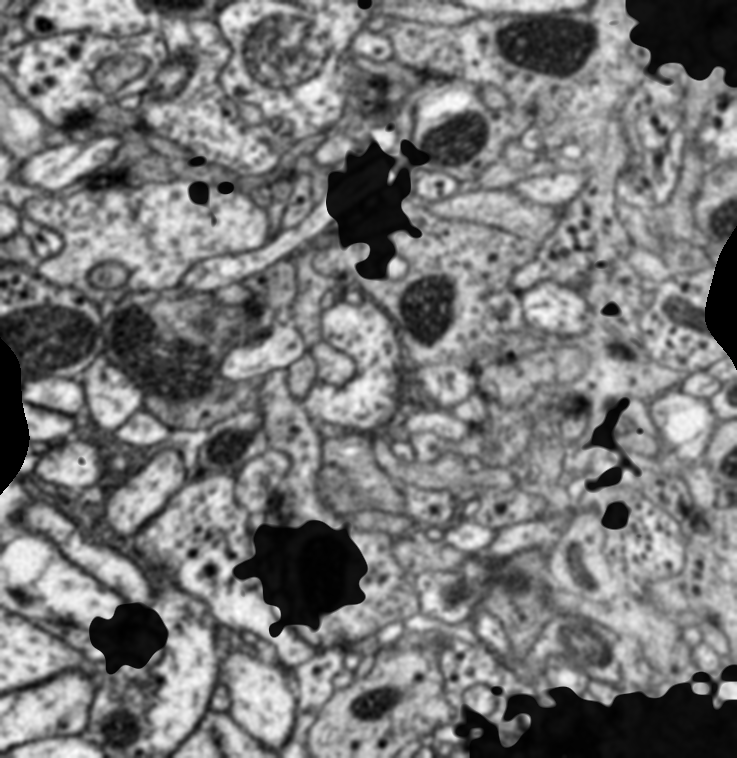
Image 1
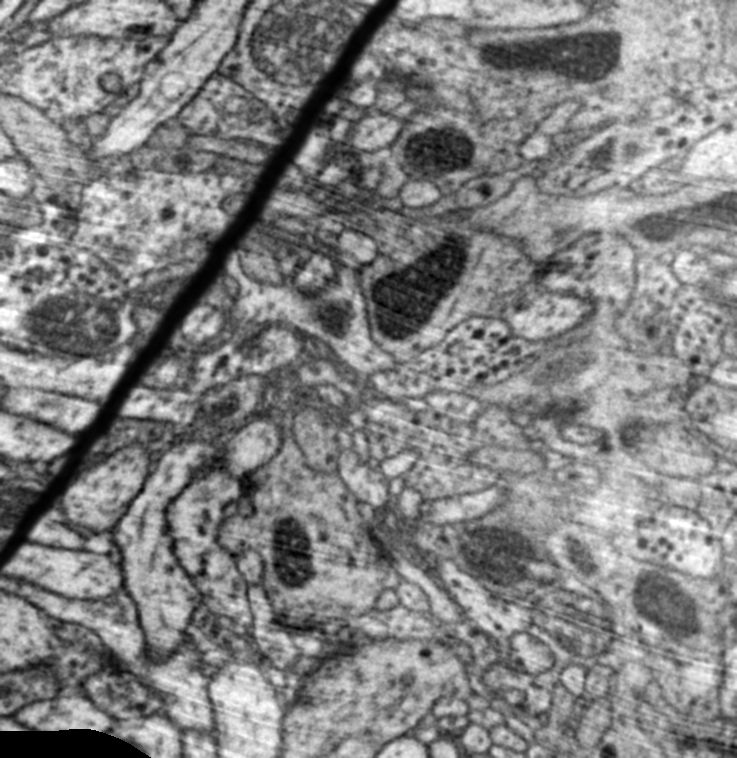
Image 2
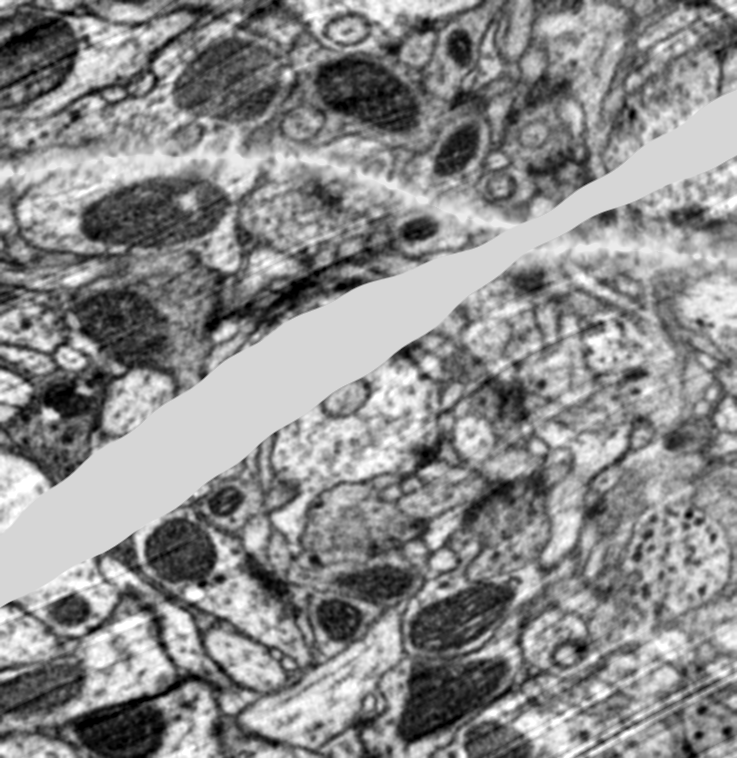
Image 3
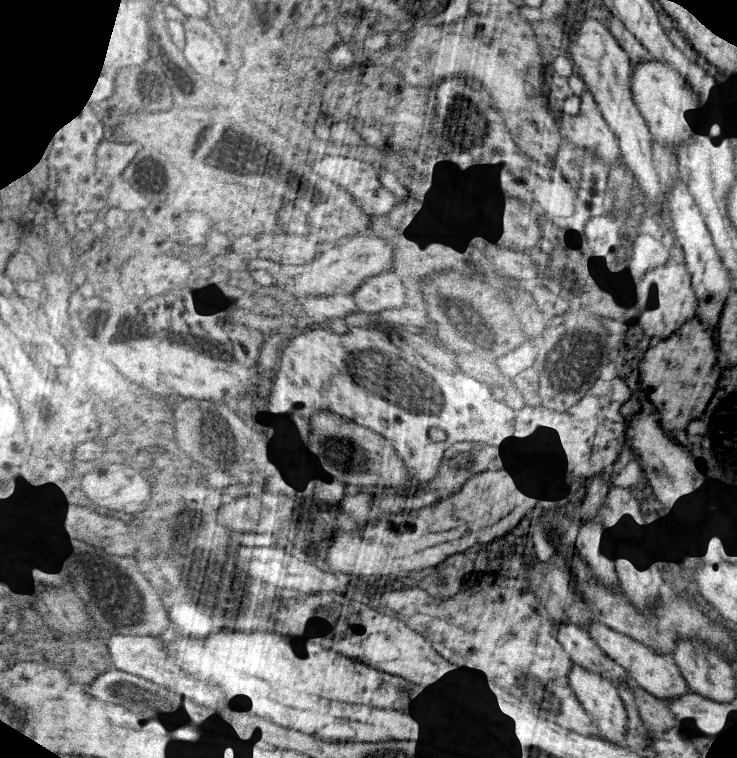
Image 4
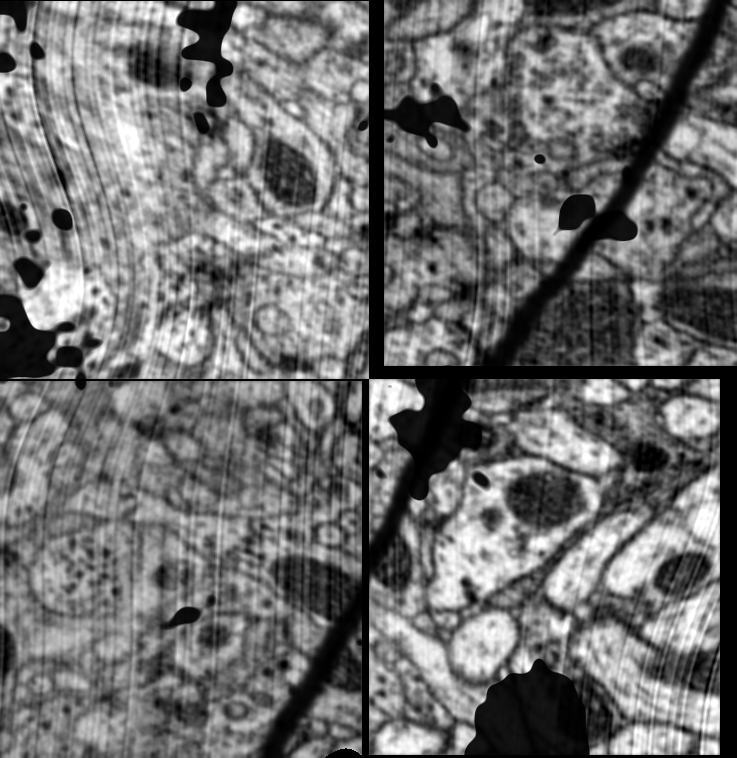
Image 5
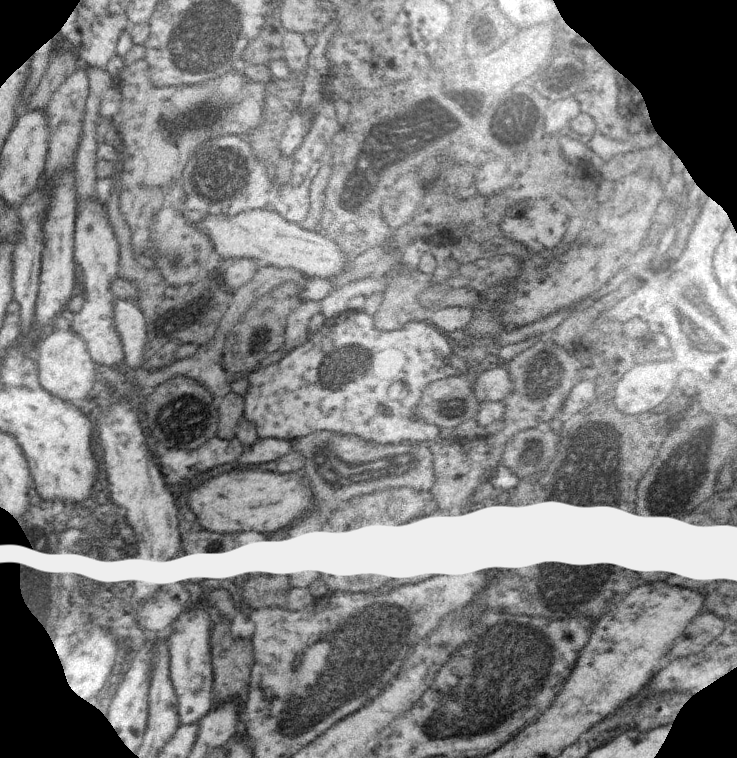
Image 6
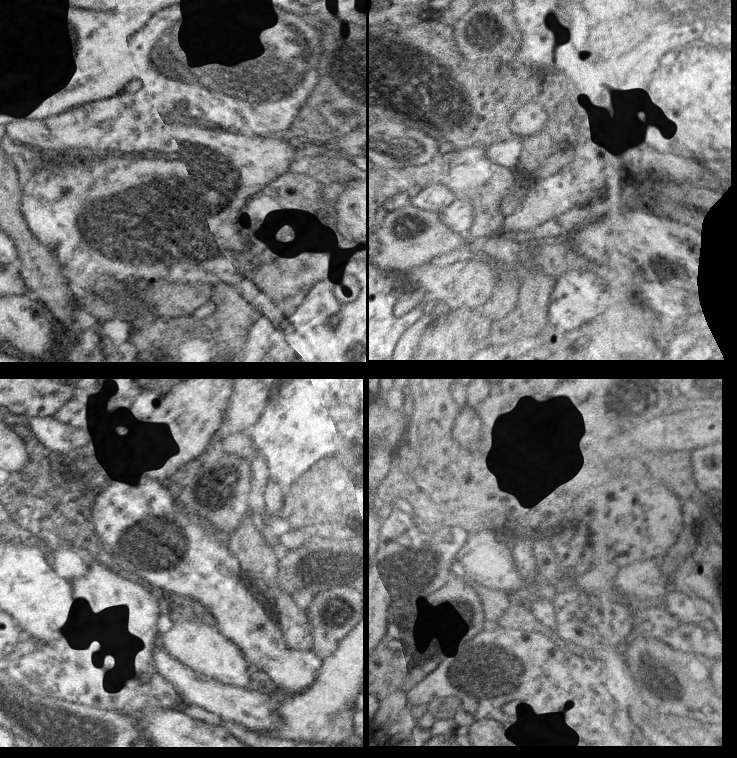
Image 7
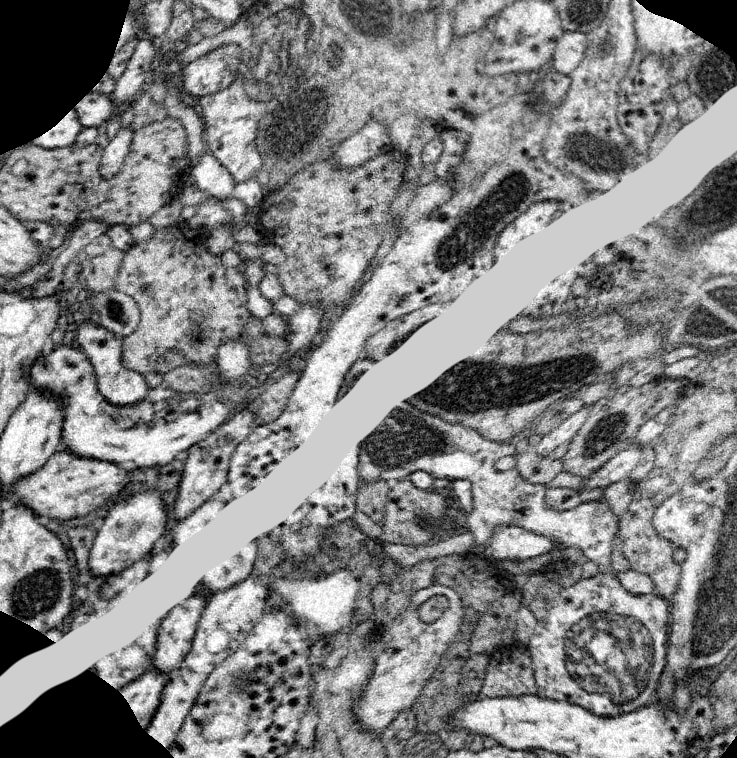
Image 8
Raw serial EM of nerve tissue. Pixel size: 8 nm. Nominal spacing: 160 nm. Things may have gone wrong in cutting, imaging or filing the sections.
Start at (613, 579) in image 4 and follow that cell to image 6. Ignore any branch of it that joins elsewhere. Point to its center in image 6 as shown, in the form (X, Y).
(188, 649)

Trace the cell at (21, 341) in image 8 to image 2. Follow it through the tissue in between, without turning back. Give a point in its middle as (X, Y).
(180, 684)

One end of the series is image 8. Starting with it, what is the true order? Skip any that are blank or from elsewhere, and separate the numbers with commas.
8, 2, 1, 5, 3, 7, 6, 4

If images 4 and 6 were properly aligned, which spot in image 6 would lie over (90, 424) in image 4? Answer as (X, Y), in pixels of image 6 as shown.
(654, 318)

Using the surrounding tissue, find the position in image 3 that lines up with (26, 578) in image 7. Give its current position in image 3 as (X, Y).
(66, 578)

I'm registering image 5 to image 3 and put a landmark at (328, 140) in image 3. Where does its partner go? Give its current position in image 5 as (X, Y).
(414, 172)

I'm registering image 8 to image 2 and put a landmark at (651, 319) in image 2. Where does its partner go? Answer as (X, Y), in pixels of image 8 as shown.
(564, 143)

